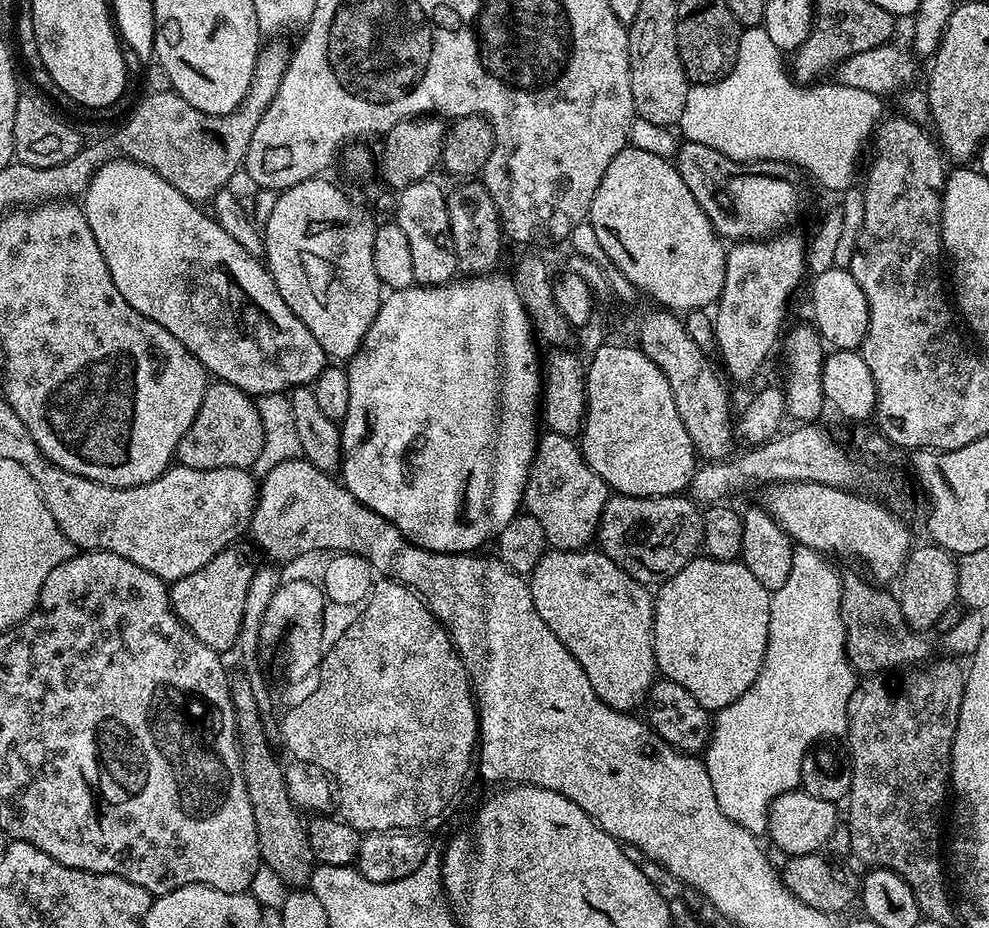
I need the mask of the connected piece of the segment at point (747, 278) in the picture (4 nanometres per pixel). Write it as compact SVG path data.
M784 230L758 240L741 240L727 249L722 294L714 305L714 340L735 383L751 381L748 379L761 368L781 337L788 303L806 277L806 240L792 231Z

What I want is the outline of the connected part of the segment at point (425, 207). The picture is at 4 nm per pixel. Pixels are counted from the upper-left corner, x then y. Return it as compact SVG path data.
M432 178L419 180L410 186L399 189L394 209L394 222L398 226L402 226L402 230L406 233L406 239L408 245L410 245L411 260L414 266L414 278L416 279L416 284L420 286L447 284L458 272L456 255L454 254L454 234L450 234L448 197L445 189L440 189L434 181L435 179Z

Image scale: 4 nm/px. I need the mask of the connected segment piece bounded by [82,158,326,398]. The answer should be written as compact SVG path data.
M110 159L92 175L92 181L88 183L88 189L84 191L82 197L82 207L86 214L86 222L90 222L94 242L98 242L98 250L102 250L102 258L106 258L106 270L110 270L110 278L114 278L114 286L118 286L118 294L122 294L122 298L126 298L126 302L130 302L130 306L134 306L134 310L138 310L138 314L142 314L146 318L158 322L158 326L170 330L170 334L174 334L174 338L178 338L178 342L182 342L182 346L186 346L186 350L190 350L190 354L194 354L194 358L198 358L198 362L202 362L204 369L217 381L234 386L253 398L259 398L277 391L276 380L278 383L284 384L287 382L288 376L314 378L318 374L322 374L322 370L326 366L322 346L318 346L314 334L310 334L310 330L306 330L306 326L302 326L302 322L296 317L294 310L290 310L290 306L286 306L286 302L282 302L282 294L278 294L278 286L274 286L274 278L268 273L265 261L259 256L251 256L234 238L230 238L222 230L222 226L215 218L206 216L199 203L186 199L178 190L174 190L174 186L170 186L170 182L166 182L166 178L162 178L154 170L133 160Z

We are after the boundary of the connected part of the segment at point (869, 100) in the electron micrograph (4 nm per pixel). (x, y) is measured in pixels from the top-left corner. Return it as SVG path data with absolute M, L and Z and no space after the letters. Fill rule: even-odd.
M763 26L744 28L738 42L738 58L732 69L728 71L727 76L723 76L721 80L713 84L692 84L689 87L686 94L686 107L682 109L682 118L678 125L679 135L687 142L698 142L702 146L710 146L714 150L718 150L718 154L726 154L726 158L737 160L739 164L755 164L758 160L783 160L784 163L791 164L805 173L808 171L820 183L821 189L840 190L842 192L851 189L854 184L852 179L856 176L856 158L860 154L860 147L863 146L867 136L869 139L873 135L874 129L885 115L885 101L881 97L870 94L870 90L858 90L854 86L842 86L835 82L829 82L829 84L816 82L811 86L801 86L790 75L789 69L785 65L784 68L780 65L780 60L782 60L782 53L778 50L778 46L774 46L774 42L770 42L770 34L766 34Z

